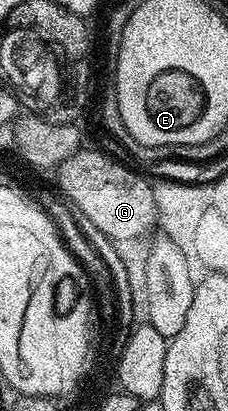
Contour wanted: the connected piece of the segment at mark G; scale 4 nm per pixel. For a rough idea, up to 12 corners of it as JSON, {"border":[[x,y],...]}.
{"border":[[98,150],[58,165],[56,185],[106,236],[142,233],[151,198]]}

